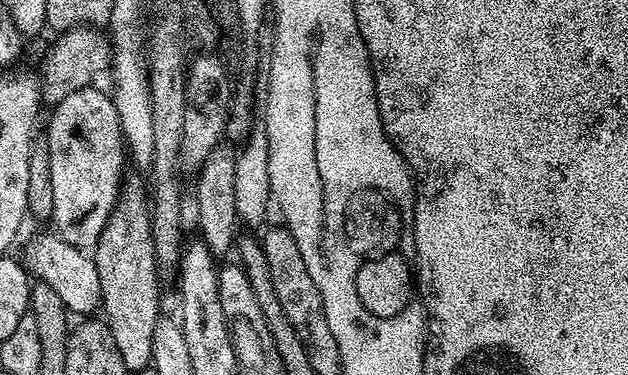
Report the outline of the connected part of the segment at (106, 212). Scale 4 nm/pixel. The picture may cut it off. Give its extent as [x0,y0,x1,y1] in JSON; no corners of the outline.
[46,87,126,251]

